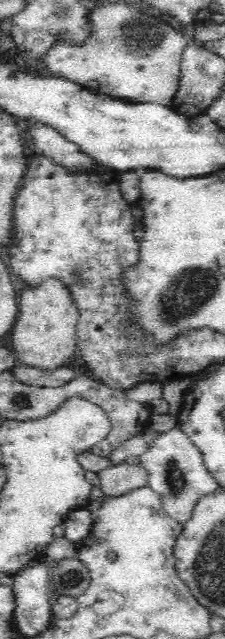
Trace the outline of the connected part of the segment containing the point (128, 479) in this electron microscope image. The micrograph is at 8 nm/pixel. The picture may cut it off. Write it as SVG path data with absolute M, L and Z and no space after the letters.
M127 460L97 472L100 488L105 496L117 497L127 491L143 488L147 484L147 472L139 462Z

